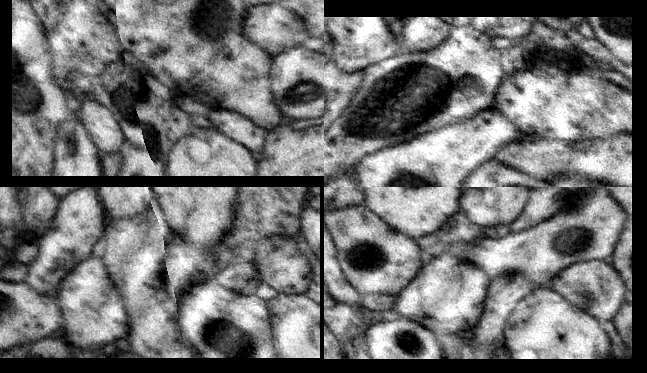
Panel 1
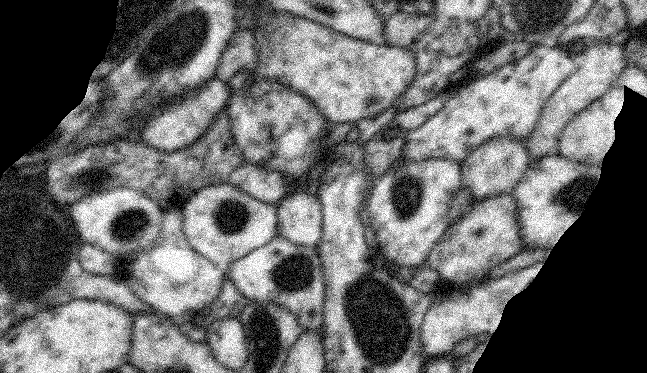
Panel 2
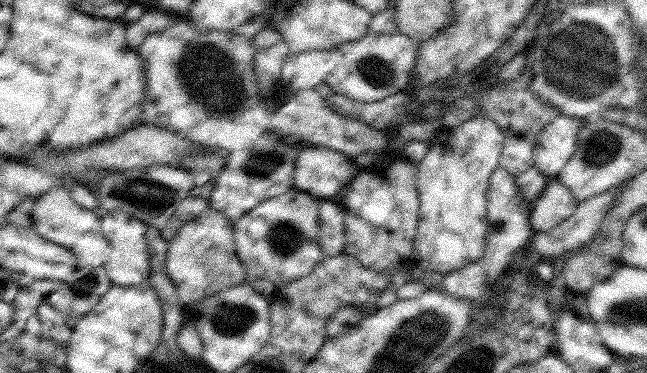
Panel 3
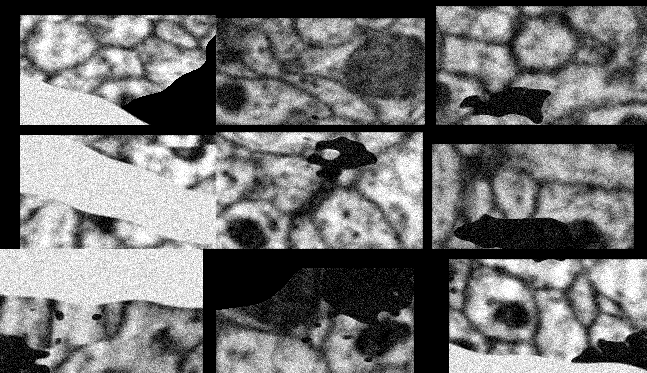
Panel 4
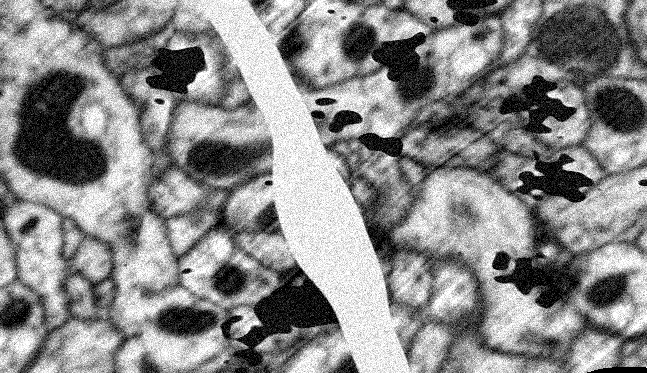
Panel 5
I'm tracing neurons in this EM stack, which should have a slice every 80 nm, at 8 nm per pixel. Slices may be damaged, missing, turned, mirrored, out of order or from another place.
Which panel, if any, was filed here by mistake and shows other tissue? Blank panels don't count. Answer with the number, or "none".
none

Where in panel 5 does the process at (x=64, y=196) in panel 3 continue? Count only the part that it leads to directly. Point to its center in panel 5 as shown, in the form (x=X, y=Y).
(x=38, y=232)

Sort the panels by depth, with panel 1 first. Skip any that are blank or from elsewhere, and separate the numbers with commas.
1, 2, 3, 4, 5

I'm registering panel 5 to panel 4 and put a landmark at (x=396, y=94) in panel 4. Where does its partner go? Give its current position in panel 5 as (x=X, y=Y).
(x=571, y=10)

